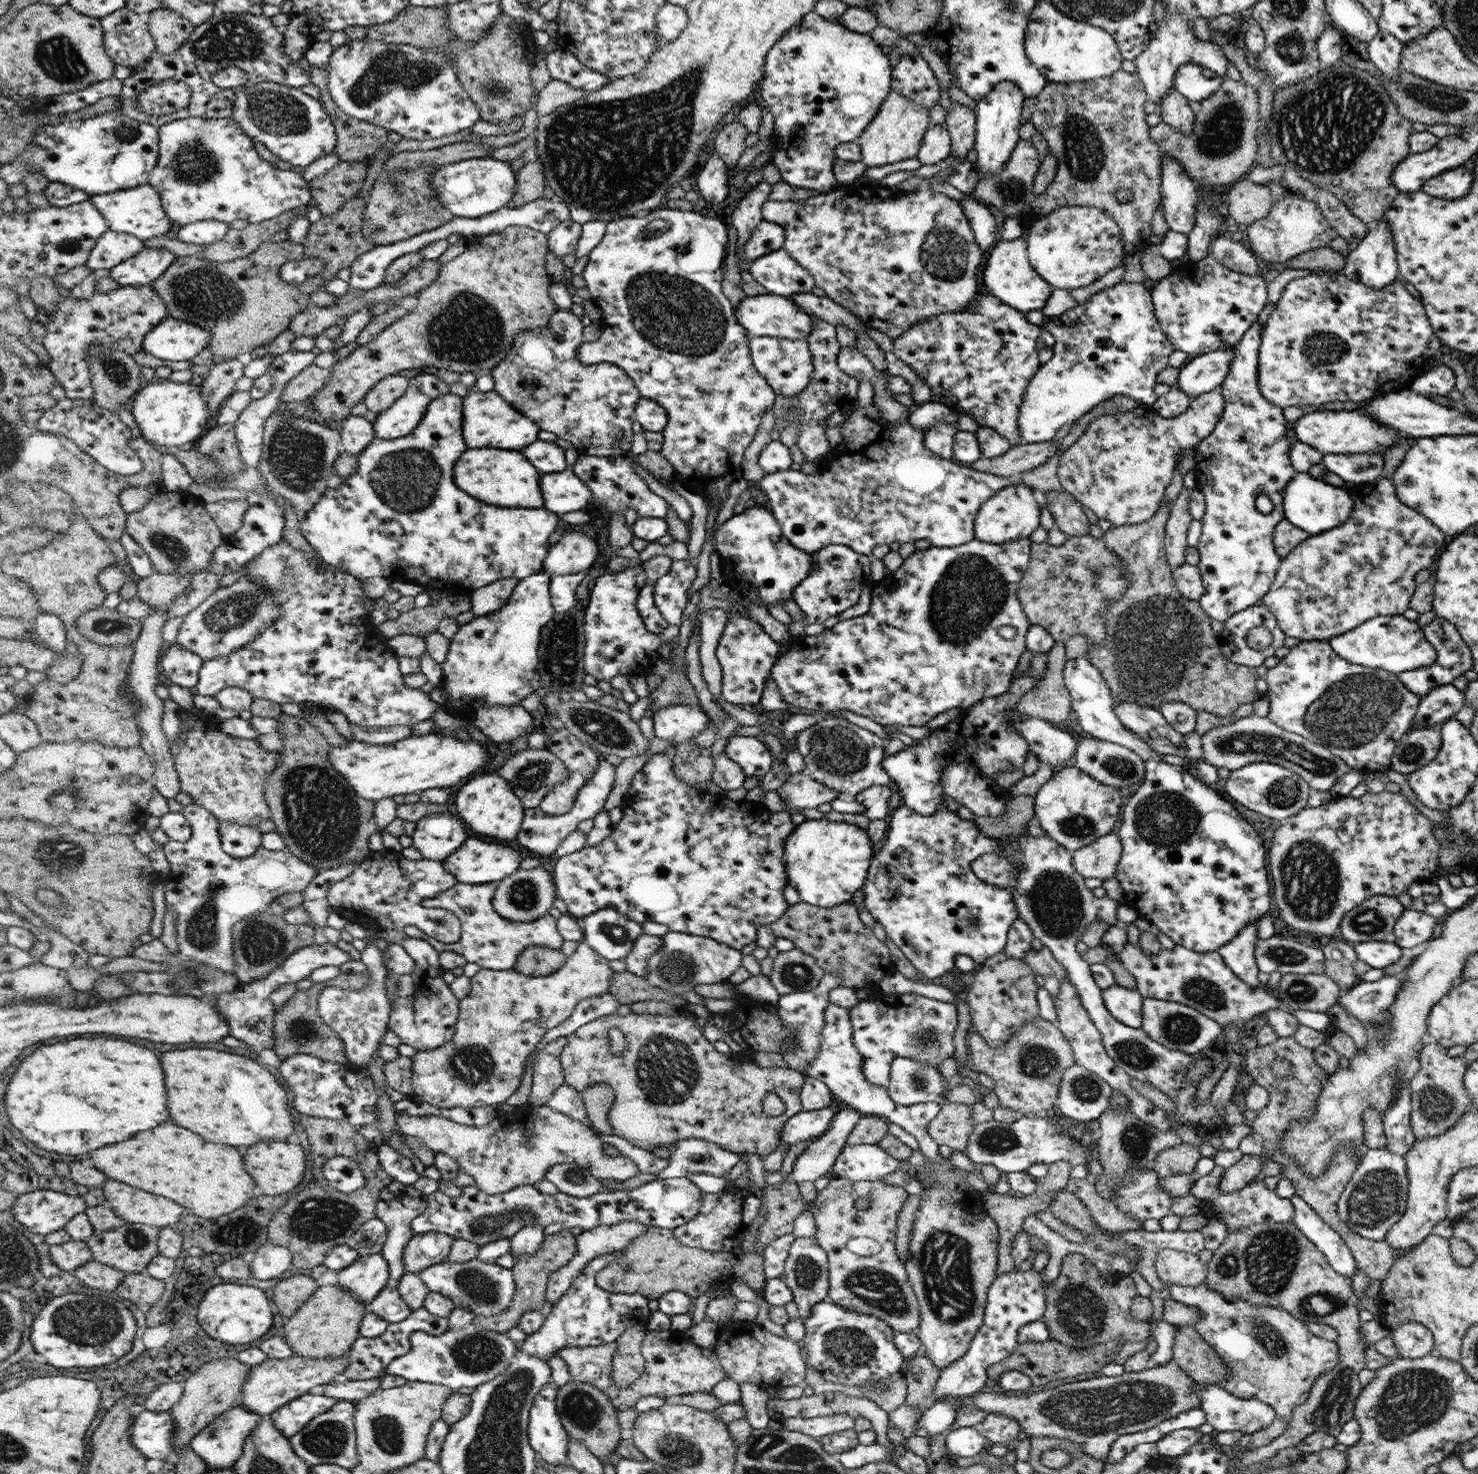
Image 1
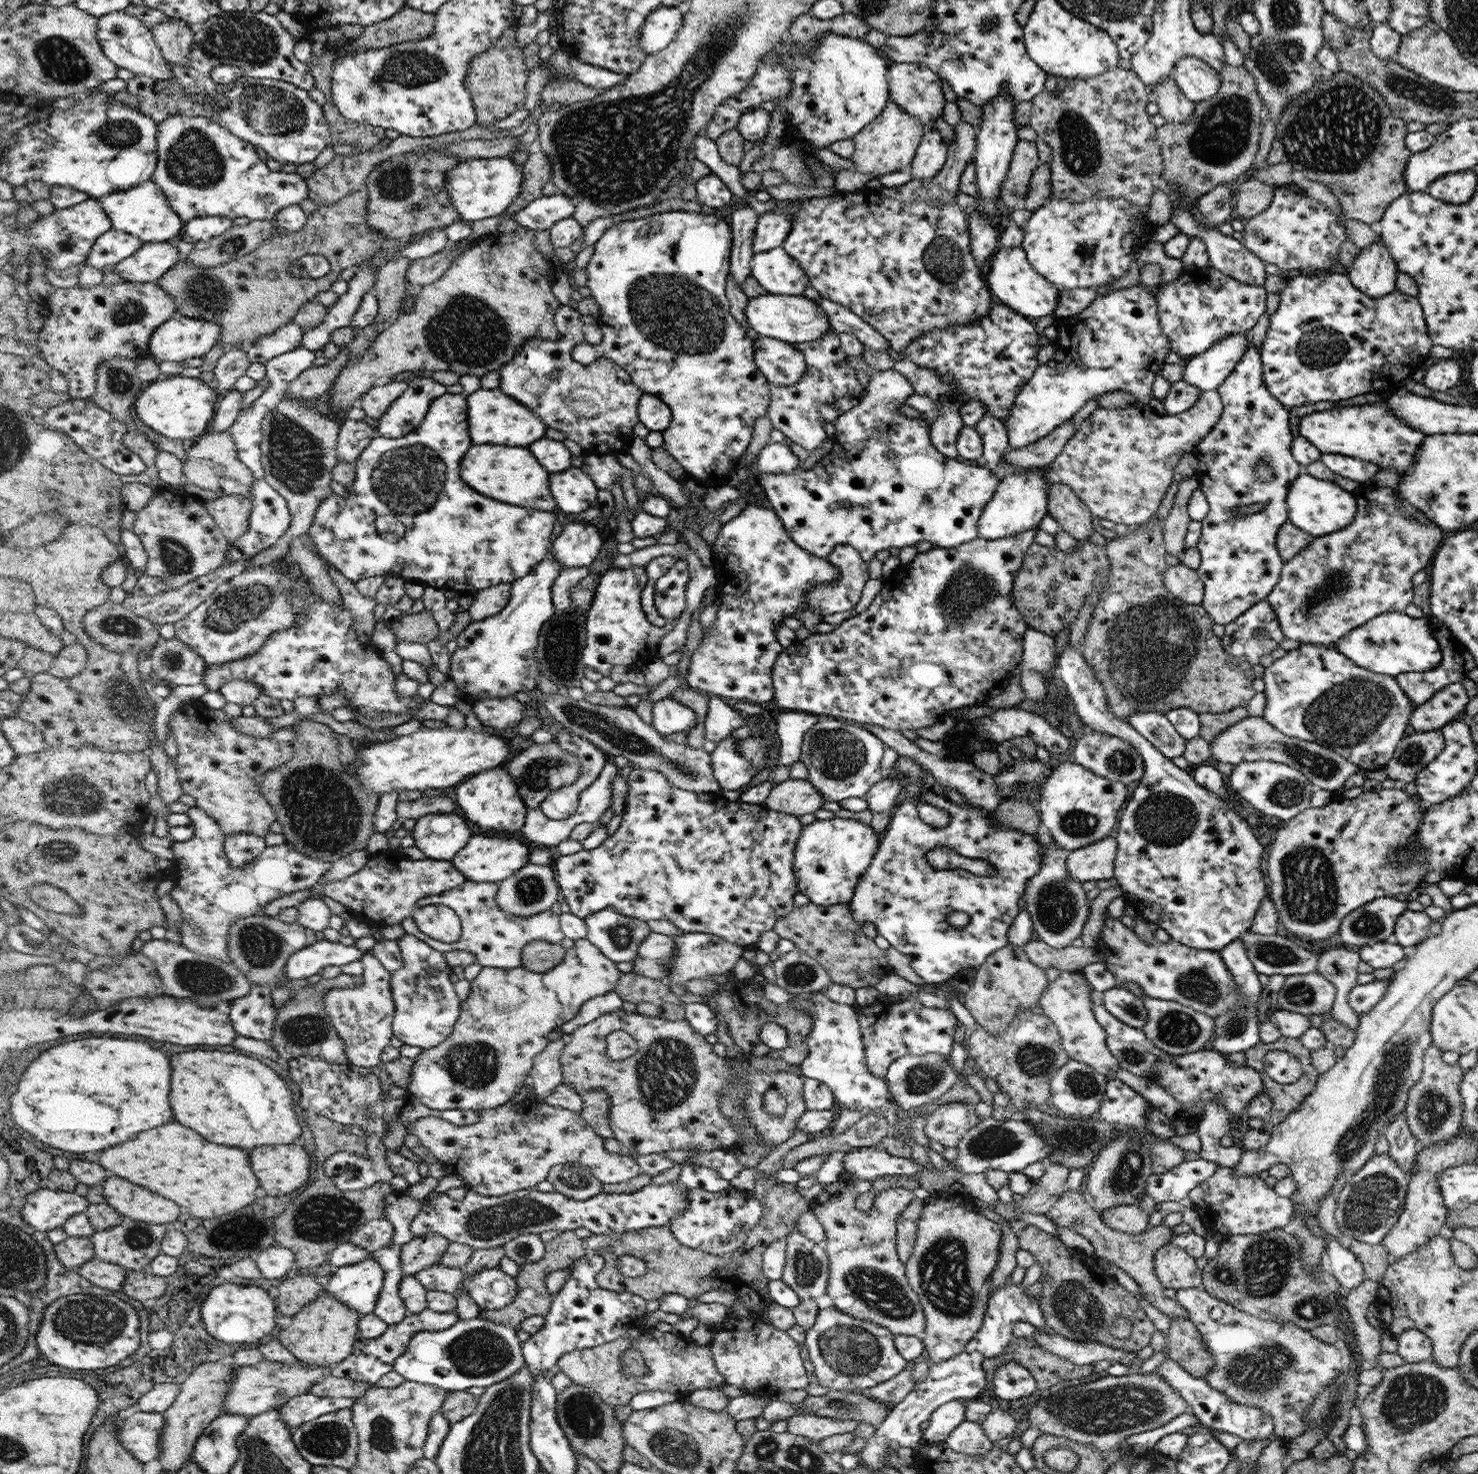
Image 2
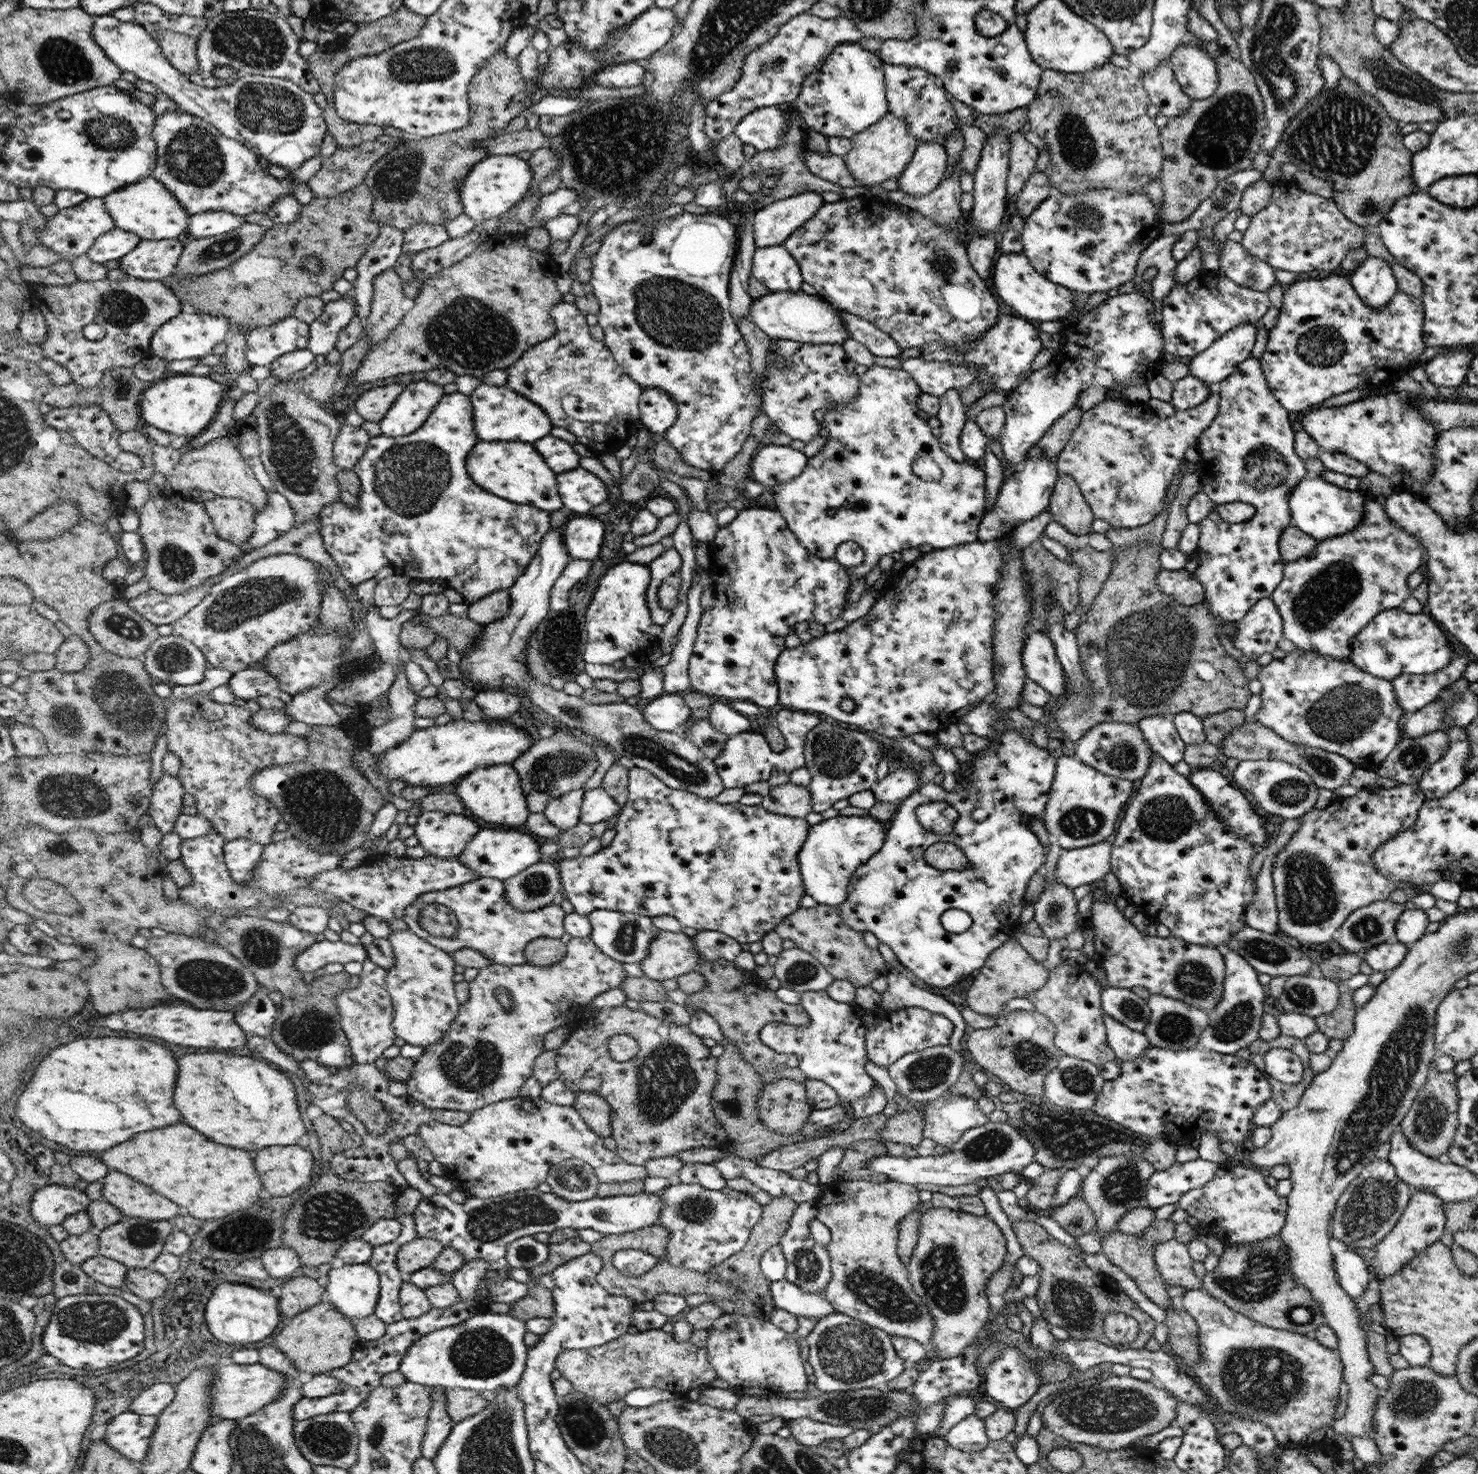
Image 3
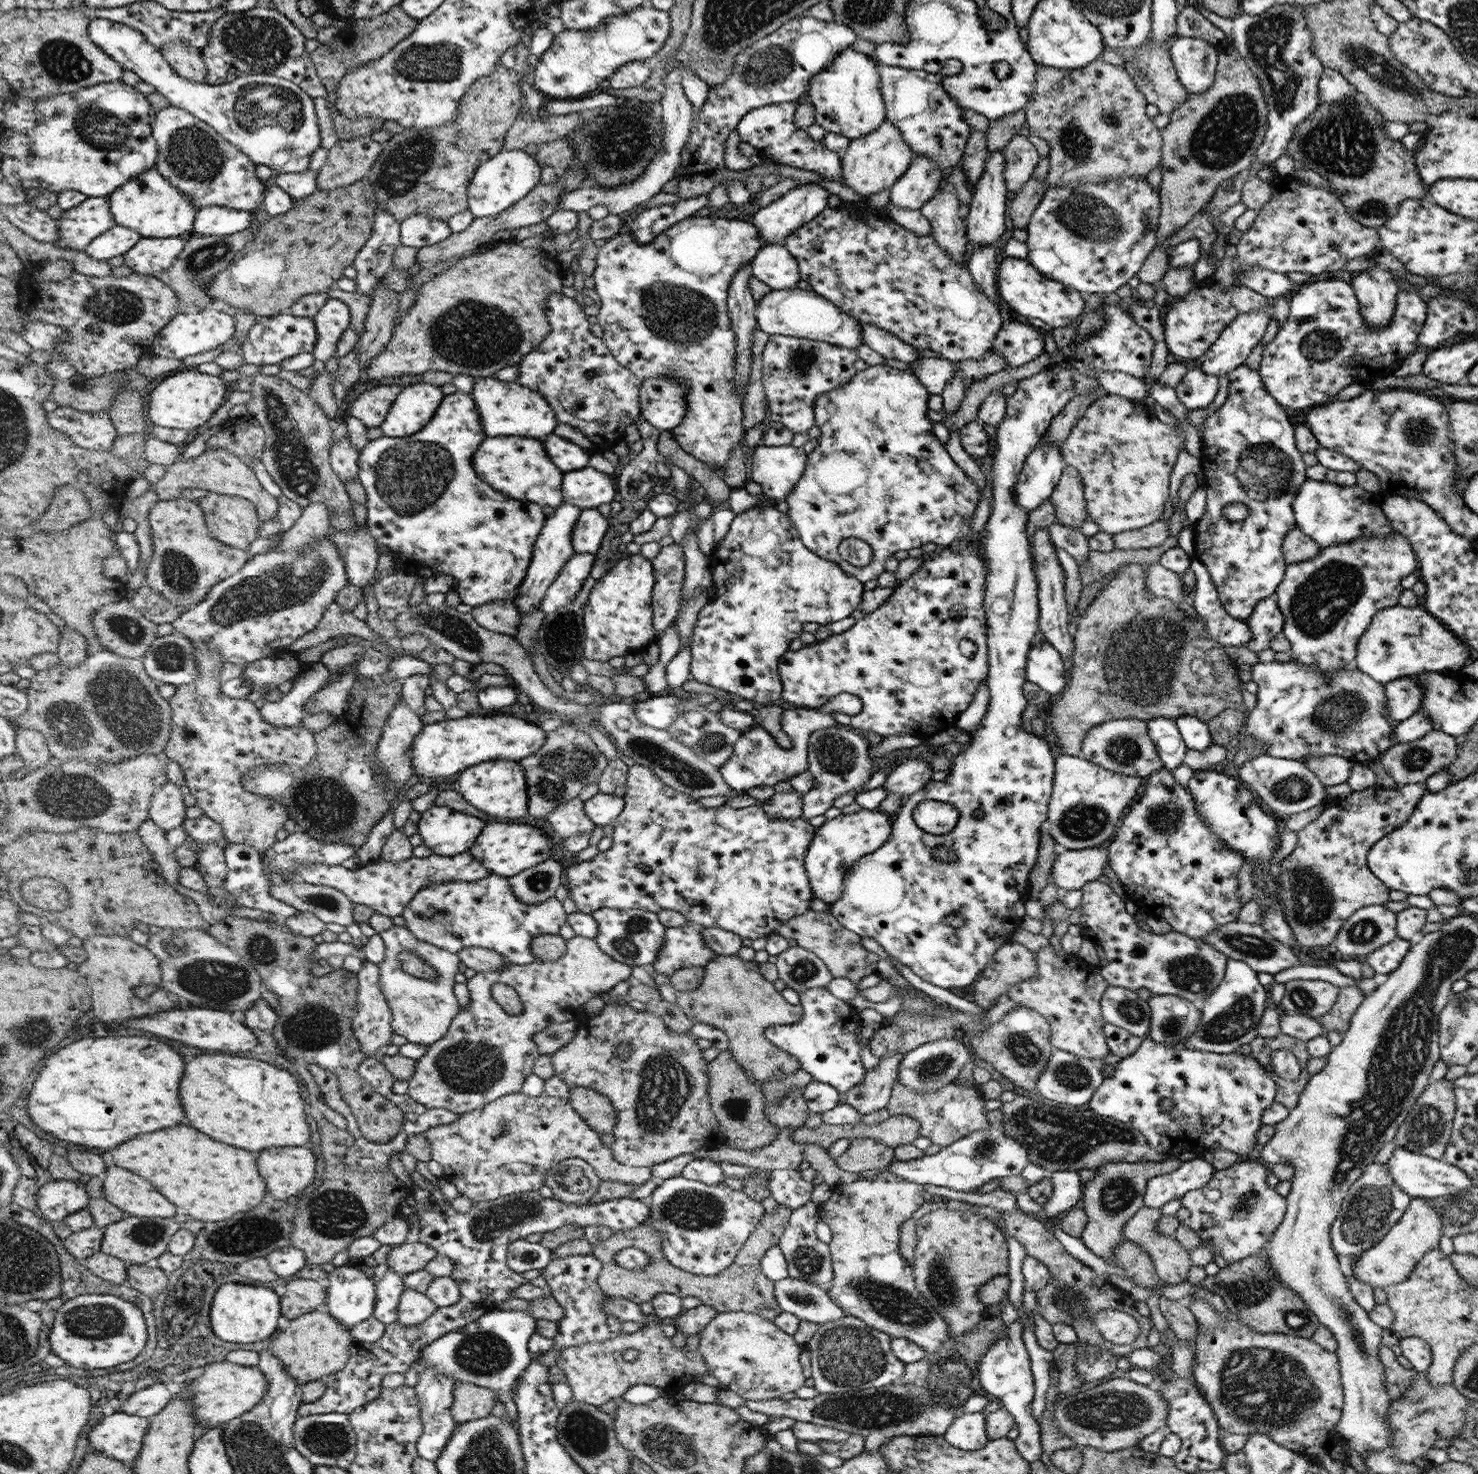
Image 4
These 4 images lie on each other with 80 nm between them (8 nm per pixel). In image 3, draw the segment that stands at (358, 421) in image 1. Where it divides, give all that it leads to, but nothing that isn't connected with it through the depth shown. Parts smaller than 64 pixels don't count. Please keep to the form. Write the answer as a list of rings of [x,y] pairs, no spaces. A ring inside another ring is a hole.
[[[349,424],[341,425],[333,445],[336,466],[344,470],[354,470],[360,458],[366,453],[370,435],[362,427]]]

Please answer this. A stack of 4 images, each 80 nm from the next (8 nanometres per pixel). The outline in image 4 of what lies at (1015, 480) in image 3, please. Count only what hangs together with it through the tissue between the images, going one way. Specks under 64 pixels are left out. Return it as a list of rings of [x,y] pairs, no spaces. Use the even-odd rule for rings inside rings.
[[[1041,440],[1024,463],[1015,484],[1015,501],[1021,508],[1032,512],[1039,508],[1044,500],[1049,500],[1059,484],[1066,468],[1060,445],[1044,443]]]

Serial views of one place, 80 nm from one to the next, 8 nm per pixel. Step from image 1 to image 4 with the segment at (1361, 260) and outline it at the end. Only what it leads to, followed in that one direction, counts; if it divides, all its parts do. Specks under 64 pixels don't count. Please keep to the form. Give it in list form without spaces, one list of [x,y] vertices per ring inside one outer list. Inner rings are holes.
[[[1370,266],[1351,280],[1361,315],[1367,325],[1385,327],[1396,311],[1396,298],[1402,291],[1394,277],[1381,266]]]

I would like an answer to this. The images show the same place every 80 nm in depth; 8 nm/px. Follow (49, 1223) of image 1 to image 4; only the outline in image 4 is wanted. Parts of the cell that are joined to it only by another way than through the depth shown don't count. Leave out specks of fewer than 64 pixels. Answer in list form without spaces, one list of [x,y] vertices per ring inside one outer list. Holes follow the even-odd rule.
[[[58,1181],[44,1186],[38,1194],[40,1214],[49,1221],[66,1221],[72,1214],[88,1209],[91,1205],[88,1186],[80,1181]]]

